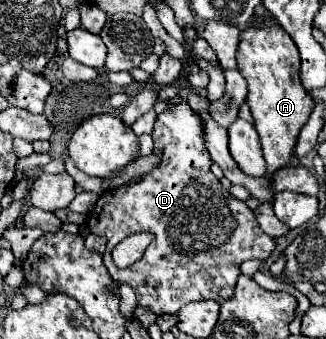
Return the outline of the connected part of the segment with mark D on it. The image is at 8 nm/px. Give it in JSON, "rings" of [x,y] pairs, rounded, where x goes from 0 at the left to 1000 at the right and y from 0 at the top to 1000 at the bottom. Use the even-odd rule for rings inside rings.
{"rings":[[[567,292],[482,339],[463,398],[475,416],[475,445],[494,445],[488,487],[469,493],[457,510],[433,516],[426,534],[408,546],[371,546],[359,558],[316,563],[291,617],[267,640],[267,676],[285,693],[328,699],[328,740],[316,746],[316,770],[340,817],[353,829],[390,829],[420,864],[420,894],[433,906],[457,906],[475,929],[543,923],[555,900],[580,888],[647,882],[660,894],[690,894],[715,876],[715,847],[733,817],[733,782],[752,764],[813,770],[844,735],[844,711],[801,681],[776,622],[745,593],[721,587],[702,563],[690,563],[678,552],[678,534],[647,510],[653,475],[629,434],[623,351],[610,327],[598,327]],[[426,681],[463,681],[475,705],[414,782],[390,794],[359,794],[340,764],[340,735],[383,699]]]}

